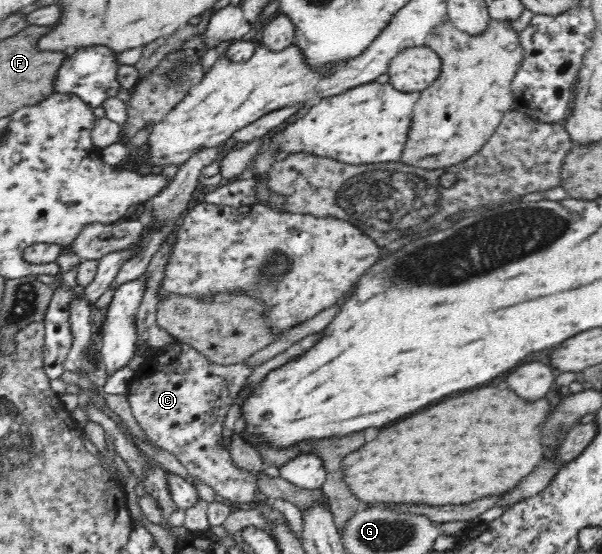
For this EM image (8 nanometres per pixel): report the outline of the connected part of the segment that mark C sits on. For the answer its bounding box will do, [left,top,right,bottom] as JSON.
[126,340,259,507]

